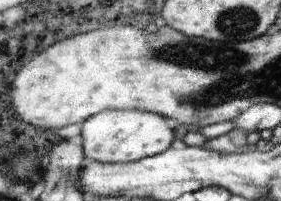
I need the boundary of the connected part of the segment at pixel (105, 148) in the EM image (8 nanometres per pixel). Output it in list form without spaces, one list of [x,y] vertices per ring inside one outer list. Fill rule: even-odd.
[[[106,110],[82,124],[86,158],[102,164],[130,164],[142,158],[152,158],[170,150],[176,140],[174,128],[168,126],[166,116],[140,112],[140,110]]]

